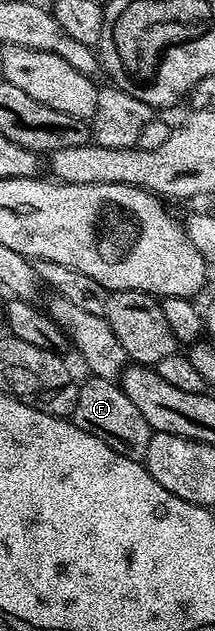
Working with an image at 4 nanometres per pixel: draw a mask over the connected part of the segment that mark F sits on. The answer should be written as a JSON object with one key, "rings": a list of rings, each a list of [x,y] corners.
{"rings":[[[92,376],[86,377],[86,382],[80,383],[75,400],[75,408],[71,415],[71,420],[83,432],[91,436],[99,436],[107,448],[115,448],[119,456],[127,456],[138,460],[144,459],[147,452],[147,444],[151,436],[155,433],[143,420],[143,415],[139,413],[139,408],[127,400],[127,396],[121,391],[120,385],[116,381],[108,382],[102,378]]]}

